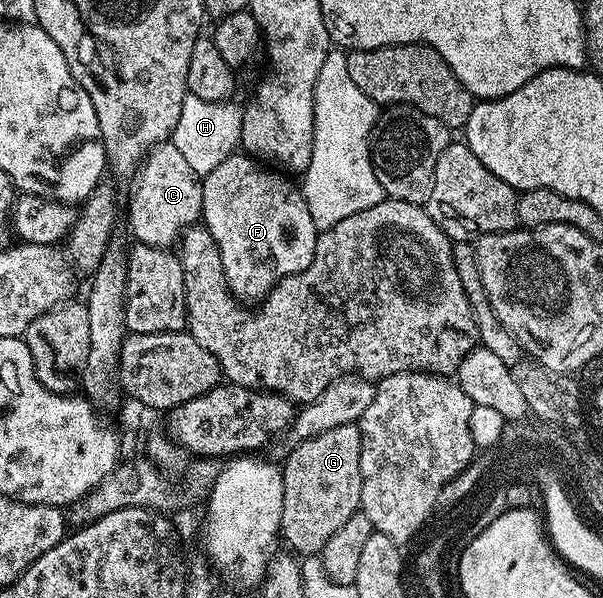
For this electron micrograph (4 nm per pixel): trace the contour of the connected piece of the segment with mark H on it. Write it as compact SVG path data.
M189 93L181 105L181 117L177 117L177 125L169 141L185 156L189 169L193 169L195 175L204 177L240 146L242 117L243 107L235 101L201 101L201 97Z

